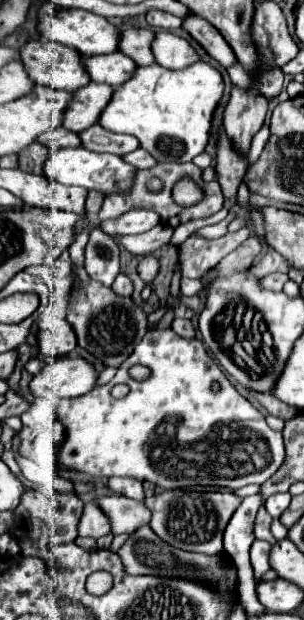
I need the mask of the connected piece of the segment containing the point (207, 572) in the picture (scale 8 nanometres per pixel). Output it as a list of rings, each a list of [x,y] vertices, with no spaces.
[[[148,525],[140,527],[138,531],[134,531],[128,541],[118,549],[118,555],[126,567],[128,573],[132,575],[168,575],[168,577],[192,577],[192,579],[202,579],[202,581],[210,581],[216,583],[218,587],[228,587],[234,589],[238,579],[234,571],[224,573],[218,567],[218,559],[210,557],[210,555],[200,555],[200,553],[188,553],[176,547],[170,547],[168,543],[164,543]]]

